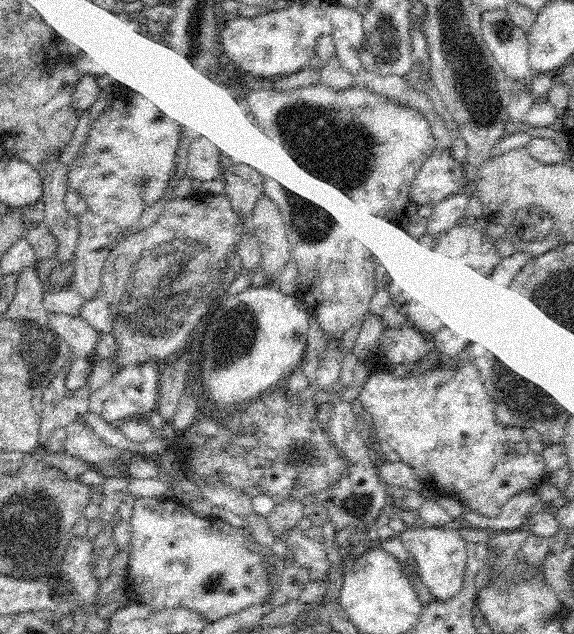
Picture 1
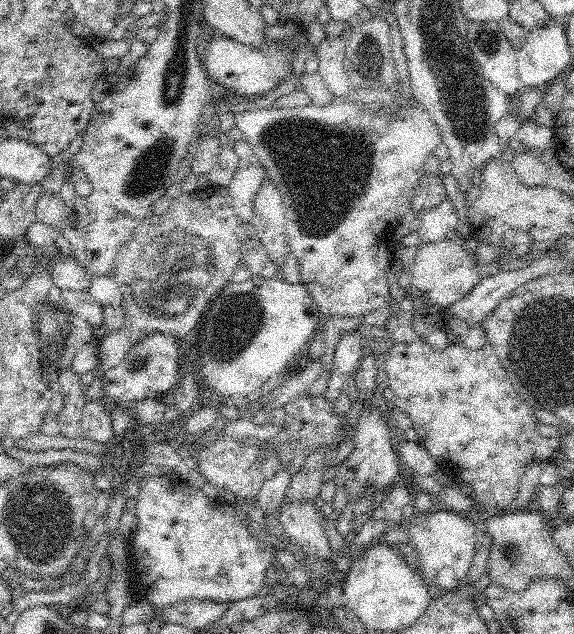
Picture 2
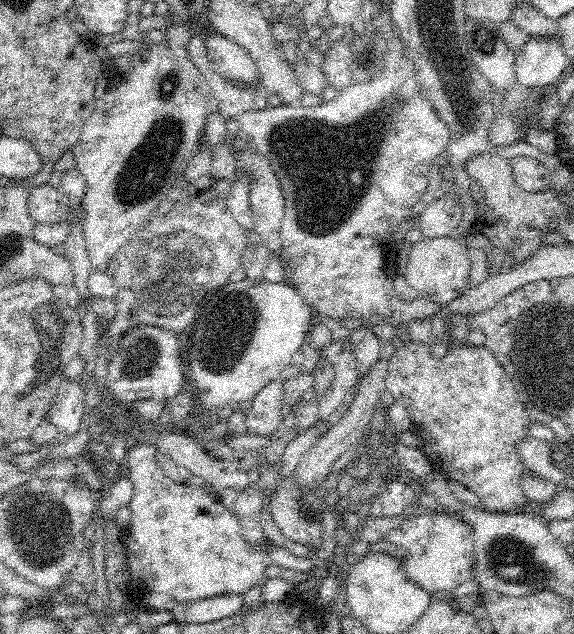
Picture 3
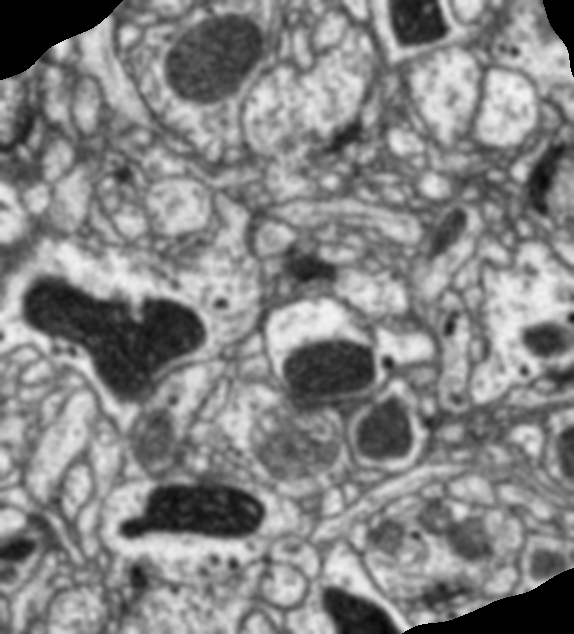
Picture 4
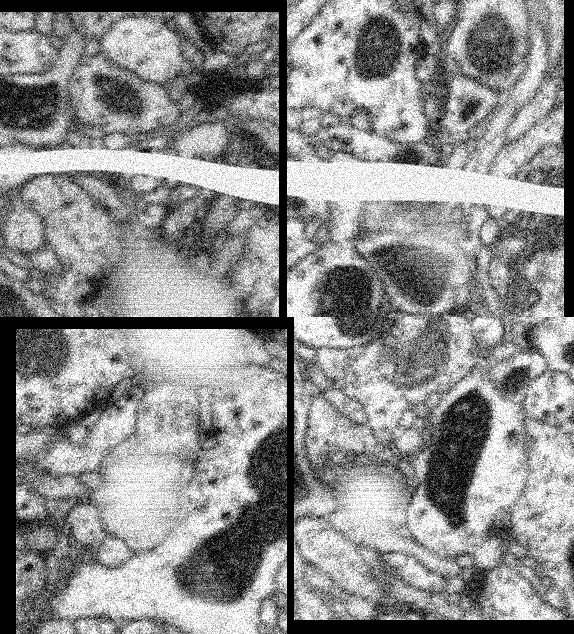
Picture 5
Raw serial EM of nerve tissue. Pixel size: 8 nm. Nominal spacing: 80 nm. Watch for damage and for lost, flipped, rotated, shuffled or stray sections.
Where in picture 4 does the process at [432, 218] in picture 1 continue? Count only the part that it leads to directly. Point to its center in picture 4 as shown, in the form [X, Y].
[131, 221]

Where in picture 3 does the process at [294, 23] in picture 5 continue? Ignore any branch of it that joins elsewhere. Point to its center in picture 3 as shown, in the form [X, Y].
[209, 610]

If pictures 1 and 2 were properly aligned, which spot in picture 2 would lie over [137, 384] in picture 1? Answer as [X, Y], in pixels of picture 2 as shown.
[152, 363]

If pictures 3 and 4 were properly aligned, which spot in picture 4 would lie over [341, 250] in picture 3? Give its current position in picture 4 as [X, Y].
[204, 296]

